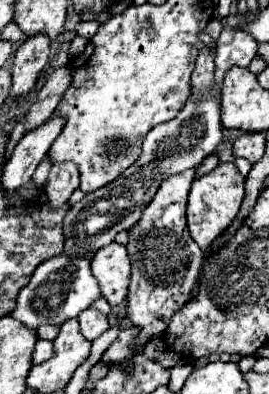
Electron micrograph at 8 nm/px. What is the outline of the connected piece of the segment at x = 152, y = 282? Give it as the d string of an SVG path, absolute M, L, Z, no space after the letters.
M193 169L179 175L171 175L161 183L157 197L145 207L145 213L133 225L129 233L127 253L131 261L131 285L127 295L127 315L133 325L141 327L137 343L143 345L151 337L163 333L173 317L189 301L189 291L193 289L205 253L191 239L187 231L187 193L193 183Z

